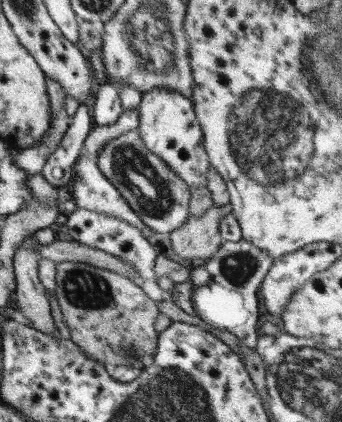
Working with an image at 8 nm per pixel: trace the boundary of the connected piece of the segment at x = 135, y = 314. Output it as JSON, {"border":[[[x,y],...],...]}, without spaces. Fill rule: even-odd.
{"border":[[[84,262],[56,263],[55,270],[55,297],[64,315],[64,322],[69,327],[71,339],[77,346],[110,369],[115,366],[130,366],[128,355],[148,362],[152,360],[158,345],[158,332],[154,324],[161,312],[156,301],[148,297],[134,279]]]}

